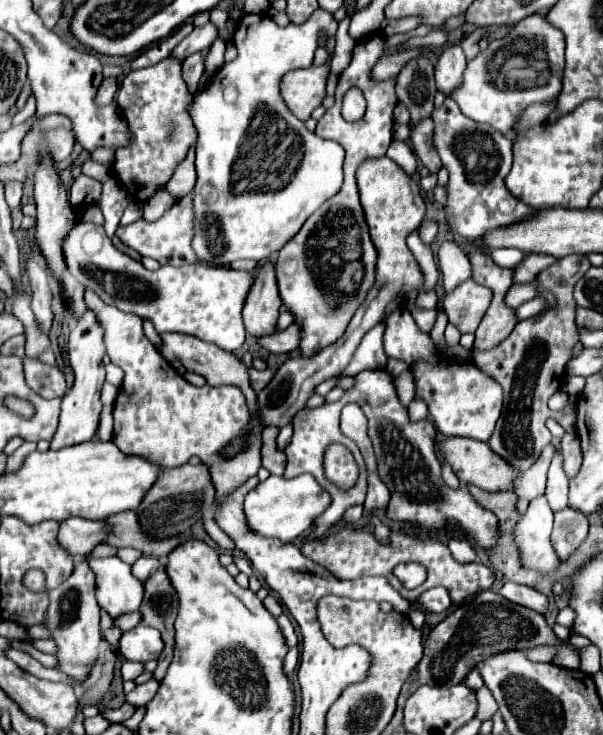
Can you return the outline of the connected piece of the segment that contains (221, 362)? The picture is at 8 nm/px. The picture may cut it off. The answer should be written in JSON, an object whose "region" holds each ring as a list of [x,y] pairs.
{"region":[[[168,333],[168,335],[160,335],[162,339],[162,347],[160,347],[160,353],[164,355],[164,359],[172,361],[172,359],[180,359],[182,365],[188,369],[188,371],[194,371],[198,375],[204,375],[208,385],[236,385],[244,391],[246,399],[248,399],[248,407],[250,407],[250,413],[254,415],[256,411],[256,395],[252,391],[252,387],[248,385],[248,369],[246,365],[232,353],[228,351],[222,351],[220,347],[212,345],[212,343],[206,343],[206,341],[200,341],[192,335],[182,335],[182,333]]]}

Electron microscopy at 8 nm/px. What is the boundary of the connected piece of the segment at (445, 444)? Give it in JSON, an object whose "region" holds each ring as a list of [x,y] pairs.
{"region":[[[446,437],[444,441],[440,441],[440,455],[442,455],[442,461],[456,471],[456,477],[460,479],[460,483],[466,483],[466,485],[472,483],[486,491],[500,491],[500,489],[510,491],[514,479],[518,477],[518,471],[512,465],[508,465],[504,459],[500,459],[484,441]]]}

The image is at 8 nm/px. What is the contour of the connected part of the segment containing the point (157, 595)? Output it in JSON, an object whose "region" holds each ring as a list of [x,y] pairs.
{"region":[[[160,565],[158,571],[144,583],[144,587],[144,601],[140,605],[142,623],[158,629],[164,639],[164,651],[160,653],[158,667],[154,671],[154,679],[162,681],[174,653],[174,619],[178,615],[178,599],[168,579],[166,565]]]}

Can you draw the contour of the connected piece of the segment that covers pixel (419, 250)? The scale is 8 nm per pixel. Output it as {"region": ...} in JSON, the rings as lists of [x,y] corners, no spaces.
{"region":[[[418,229],[408,235],[408,247],[416,255],[416,261],[422,267],[422,271],[426,273],[424,275],[426,277],[426,287],[422,291],[434,289],[436,287],[436,281],[438,281],[438,275],[440,275],[438,273],[438,265],[436,265],[436,259],[432,255],[432,247],[426,245],[426,243],[422,243],[422,239],[418,235]]]}

